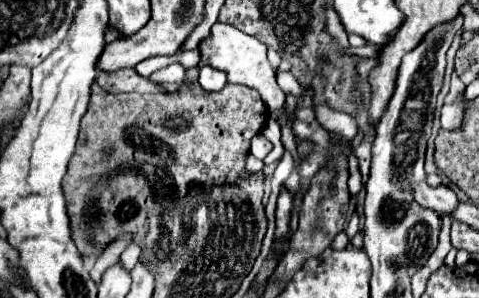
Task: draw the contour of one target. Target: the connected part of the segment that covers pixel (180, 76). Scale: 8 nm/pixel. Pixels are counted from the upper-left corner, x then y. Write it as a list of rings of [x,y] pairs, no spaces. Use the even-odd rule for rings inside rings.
[[[173,63],[159,71],[159,79],[165,83],[181,83],[185,79],[185,67],[181,63]]]

